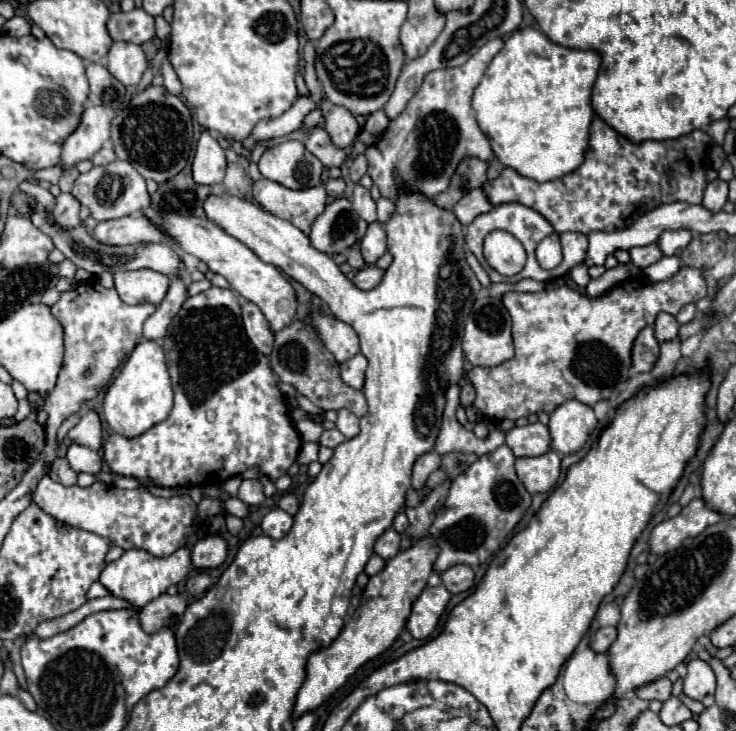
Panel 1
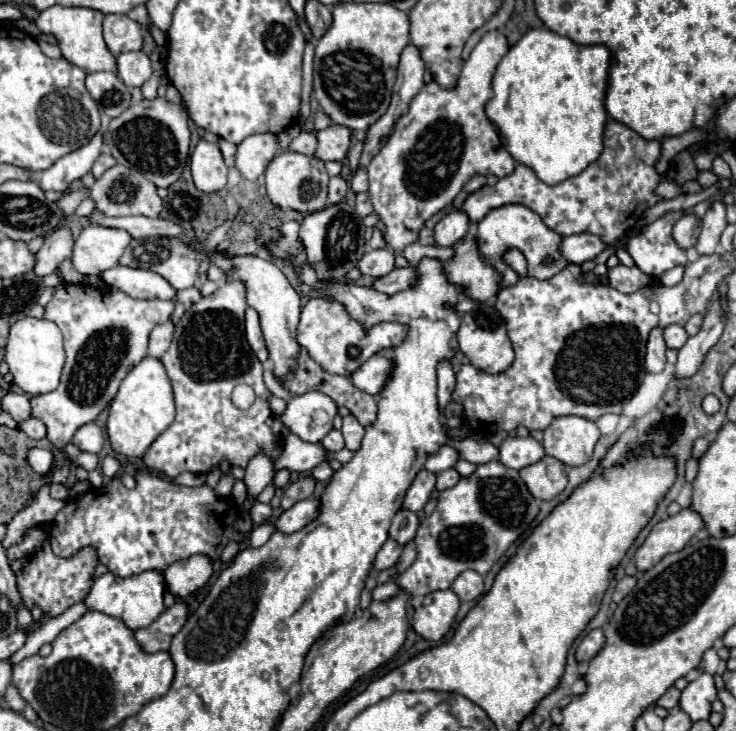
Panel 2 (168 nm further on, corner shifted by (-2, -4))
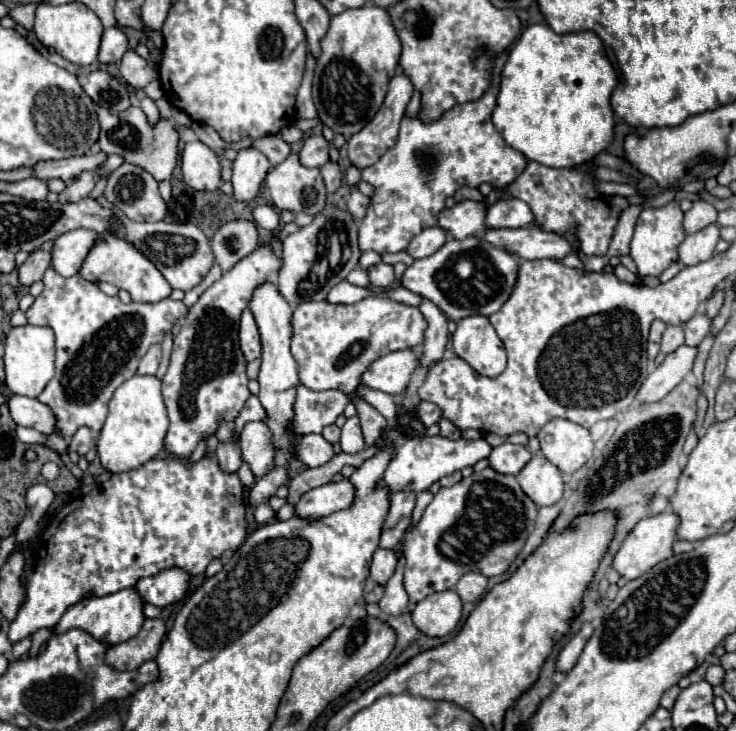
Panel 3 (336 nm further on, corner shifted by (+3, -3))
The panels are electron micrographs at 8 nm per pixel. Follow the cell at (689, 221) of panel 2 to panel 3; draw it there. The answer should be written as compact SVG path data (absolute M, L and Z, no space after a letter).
M695 200L693 208L689 212L685 212L683 218L683 228L687 234L693 234L709 224L713 224L717 220L717 210L713 204L705 202L705 200Z

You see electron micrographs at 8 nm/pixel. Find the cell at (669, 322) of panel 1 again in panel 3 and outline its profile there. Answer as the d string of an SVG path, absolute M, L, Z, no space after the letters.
M667 326L667 330L663 332L663 340L661 340L661 352L669 354L673 352L677 346L681 346L683 340L683 328L681 326Z

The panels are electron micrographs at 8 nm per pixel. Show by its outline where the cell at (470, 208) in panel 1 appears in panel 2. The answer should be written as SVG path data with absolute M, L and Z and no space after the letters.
M454 211L440 219L434 227L434 245L438 247L450 247L456 241L464 239L464 235L470 229L470 221L462 211Z

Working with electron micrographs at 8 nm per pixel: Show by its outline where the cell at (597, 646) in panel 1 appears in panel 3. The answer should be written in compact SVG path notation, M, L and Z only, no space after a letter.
M585 622L585 624L581 626L581 630L565 644L563 650L559 652L557 672L569 672L569 670L575 666L579 654L583 652L583 646L585 646L587 640L591 638L591 634L593 634L593 626L591 626L589 622Z

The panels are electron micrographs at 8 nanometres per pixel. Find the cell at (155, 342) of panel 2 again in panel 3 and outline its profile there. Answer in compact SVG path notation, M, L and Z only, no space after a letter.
M155 344L147 350L147 354L141 358L139 362L139 374L155 374L157 372L157 366L159 366L159 360L161 360L161 346Z

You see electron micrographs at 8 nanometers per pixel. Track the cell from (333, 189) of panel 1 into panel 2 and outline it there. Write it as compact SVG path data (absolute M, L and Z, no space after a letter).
M338 175L338 177L330 177L330 185L328 185L328 199L330 203L340 203L346 197L348 191L348 183Z

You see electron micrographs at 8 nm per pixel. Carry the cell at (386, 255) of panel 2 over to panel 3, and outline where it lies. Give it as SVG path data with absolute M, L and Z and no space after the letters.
M379 262L375 266L371 266L367 270L369 278L371 278L371 286L373 288L389 288L395 284L395 274L393 274L393 266L391 264L385 264L385 262Z

